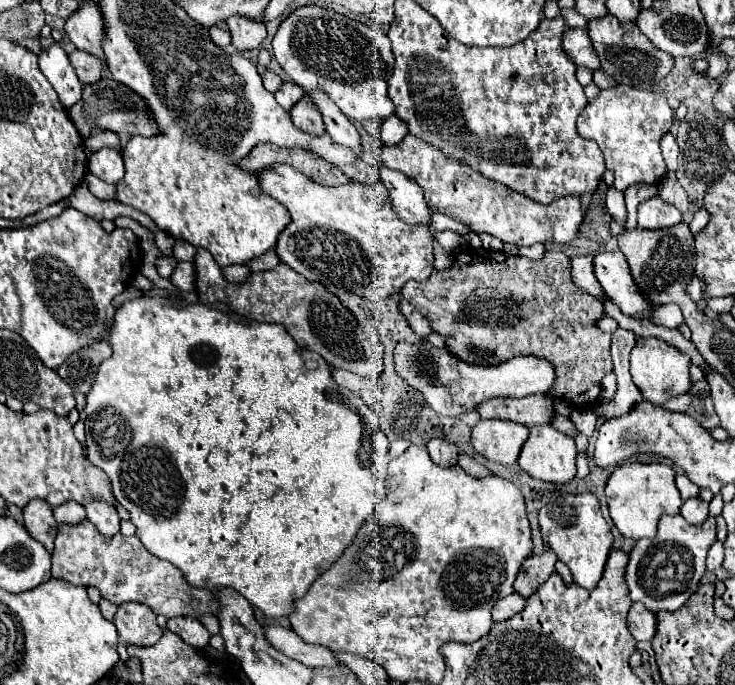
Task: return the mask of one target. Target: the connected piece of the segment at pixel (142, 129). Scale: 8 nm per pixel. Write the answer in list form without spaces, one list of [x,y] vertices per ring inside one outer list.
[[[100,79],[98,83],[86,85],[82,99],[74,107],[70,107],[68,113],[82,137],[88,137],[90,133],[102,131],[102,129],[110,129],[116,133],[128,133],[128,135],[142,135],[142,137],[152,137],[158,133],[156,125],[148,119],[146,109],[140,103],[140,97],[134,91],[128,91],[126,87],[110,79]]]

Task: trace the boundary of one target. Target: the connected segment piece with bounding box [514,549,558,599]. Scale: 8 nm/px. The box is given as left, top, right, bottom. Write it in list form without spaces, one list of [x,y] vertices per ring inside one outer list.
[[[546,549],[542,555],[528,557],[518,573],[516,583],[514,583],[516,593],[528,599],[554,573],[556,561],[558,561],[558,557],[554,555],[552,549]]]

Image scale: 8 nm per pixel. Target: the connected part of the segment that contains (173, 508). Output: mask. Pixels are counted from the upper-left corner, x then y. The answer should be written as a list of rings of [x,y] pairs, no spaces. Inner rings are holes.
[[[146,295],[124,301],[116,309],[108,343],[112,347],[112,357],[100,363],[96,381],[86,395],[86,453],[90,463],[110,477],[116,501],[128,509],[130,521],[138,527],[138,539],[150,553],[160,559],[168,559],[174,567],[178,567],[190,585],[208,591],[234,587],[266,617],[288,615],[292,611],[292,601],[302,597],[312,581],[342,555],[362,523],[372,515],[376,503],[384,499],[384,477],[390,457],[382,455],[382,445],[376,437],[366,437],[370,439],[368,455],[372,457],[372,463],[368,465],[372,467],[366,467],[362,461],[360,469],[350,469],[350,391],[342,391],[332,379],[330,365],[326,365],[318,353],[298,347],[282,325],[250,321],[236,315],[222,303],[182,303],[180,299]]]

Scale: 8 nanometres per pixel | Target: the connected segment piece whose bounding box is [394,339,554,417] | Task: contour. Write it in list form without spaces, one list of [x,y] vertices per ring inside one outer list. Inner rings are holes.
[[[424,339],[418,345],[398,343],[394,347],[394,365],[396,373],[414,389],[424,395],[424,401],[438,413],[446,417],[458,417],[470,409],[476,409],[478,403],[492,397],[526,397],[532,393],[546,395],[554,385],[554,367],[536,357],[514,357],[502,365],[482,367],[470,365],[452,355],[446,349],[434,349]]]

